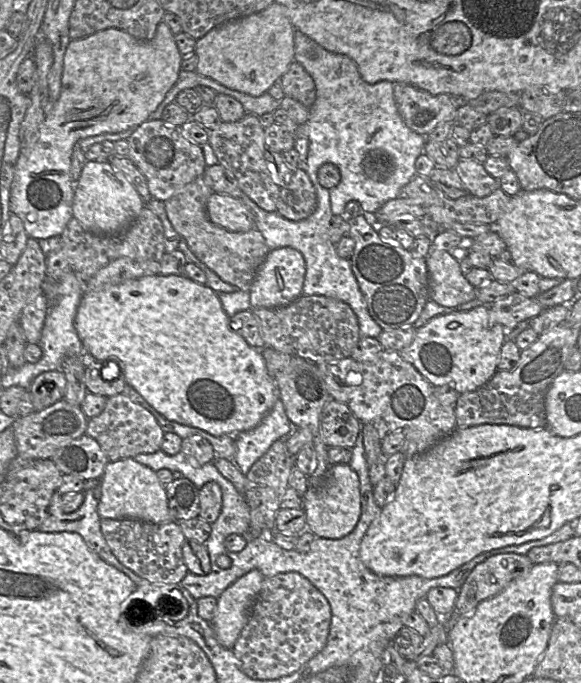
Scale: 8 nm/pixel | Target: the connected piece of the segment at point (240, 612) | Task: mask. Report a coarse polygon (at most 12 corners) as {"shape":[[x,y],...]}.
{"shape":[[252,570],[217,599],[209,623],[233,649],[264,579]]}

